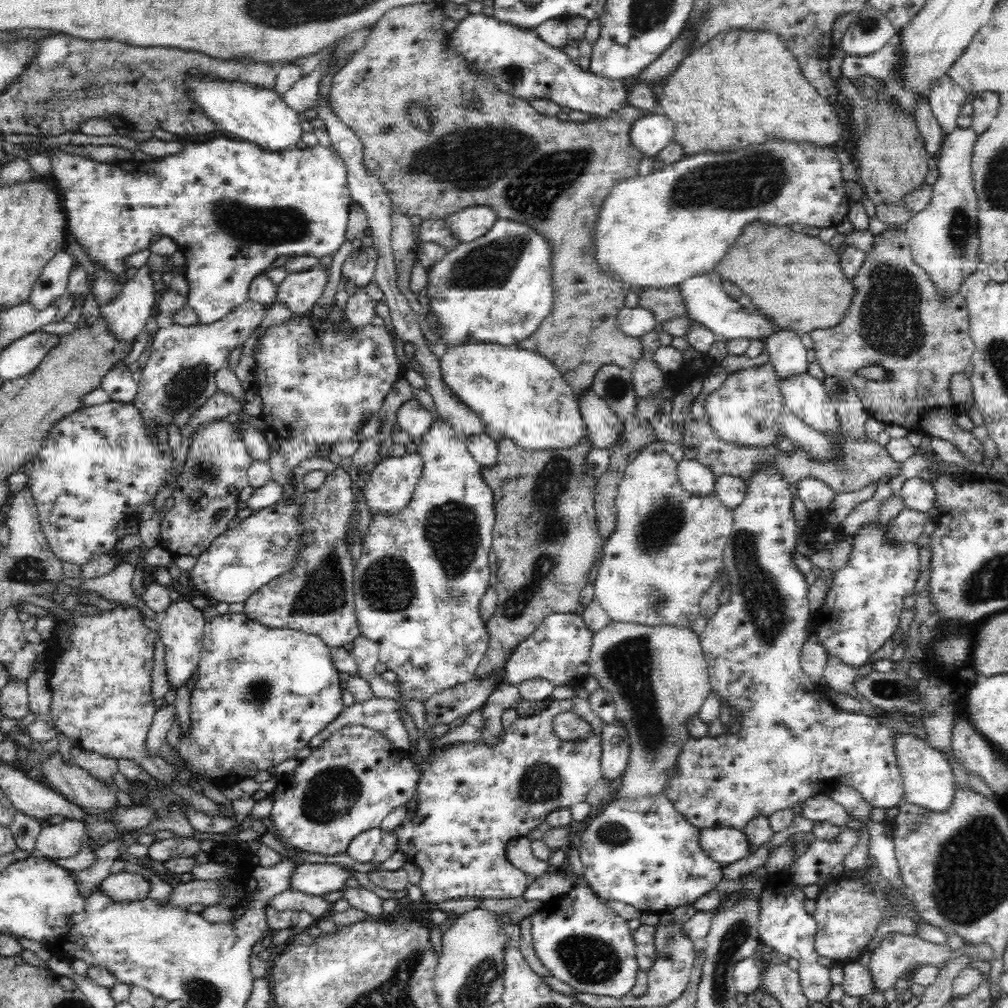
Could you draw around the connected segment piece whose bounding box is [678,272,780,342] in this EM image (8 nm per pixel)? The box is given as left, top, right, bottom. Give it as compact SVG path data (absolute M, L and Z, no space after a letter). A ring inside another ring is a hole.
M705 273L692 276L691 279L684 280L678 284L678 288L686 301L684 307L687 308L686 316L697 324L710 330L717 339L726 342L735 339L758 340L762 337L770 338L774 331L780 329L772 323L771 317L764 316L759 309L742 309L740 303L731 299L724 290L721 278L714 273Z

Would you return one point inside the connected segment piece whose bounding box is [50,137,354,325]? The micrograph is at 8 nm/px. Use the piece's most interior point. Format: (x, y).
(232, 208)

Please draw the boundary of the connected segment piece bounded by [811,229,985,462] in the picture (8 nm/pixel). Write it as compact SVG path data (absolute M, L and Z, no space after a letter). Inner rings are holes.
M886 230L874 236L872 248L865 254L863 266L852 282L855 292L852 292L850 306L843 318L836 327L817 329L811 333L815 361L825 374L852 383L868 418L876 418L882 423L892 422L893 425L904 426L910 432L944 438L960 448L968 460L982 462L982 456L985 455L982 443L970 431L964 431L954 424L956 410L950 401L948 389L952 374L969 369L975 349L969 332L966 301L960 293L944 297L935 288L930 277L911 258L911 244L905 230ZM876 362L887 372L883 381L870 381L859 375L859 368Z

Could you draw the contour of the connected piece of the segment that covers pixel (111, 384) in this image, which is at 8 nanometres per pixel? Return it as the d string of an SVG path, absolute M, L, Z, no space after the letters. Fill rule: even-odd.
M120 362L107 371L100 386L112 401L133 402L138 392L137 383L137 375L134 375L124 362Z

